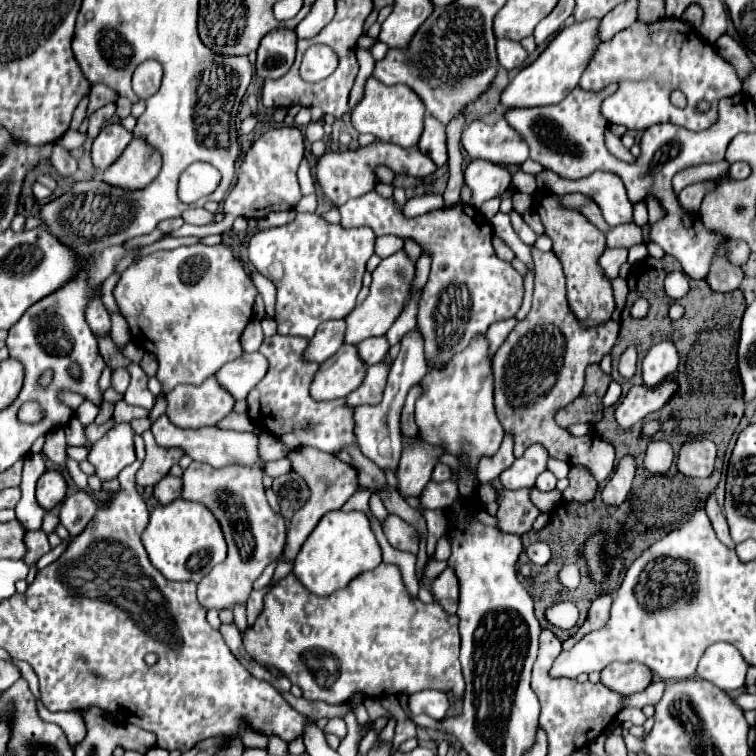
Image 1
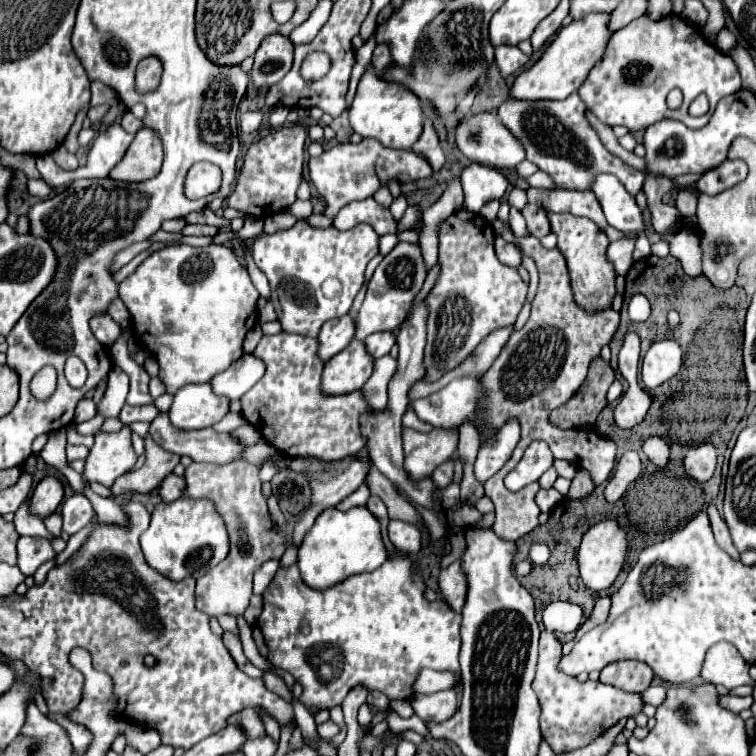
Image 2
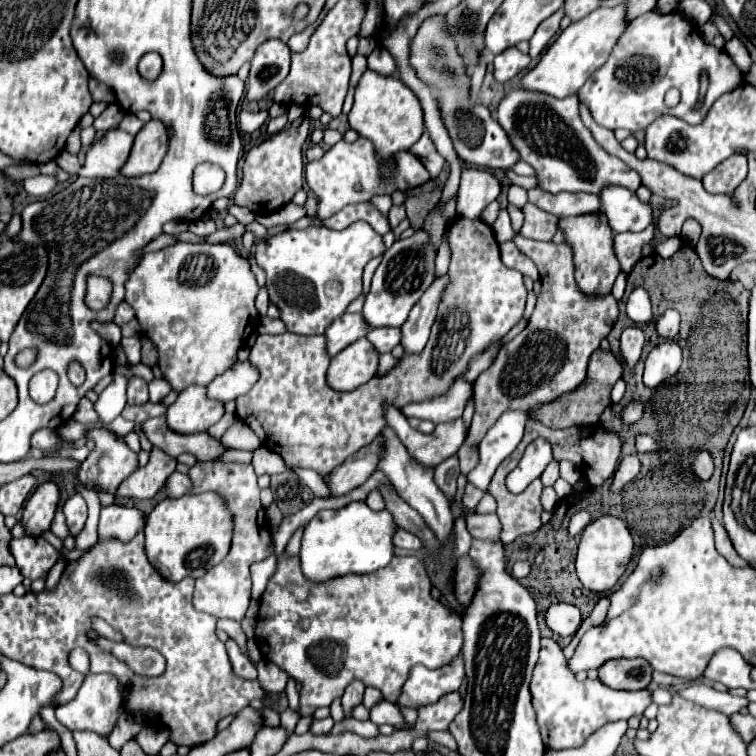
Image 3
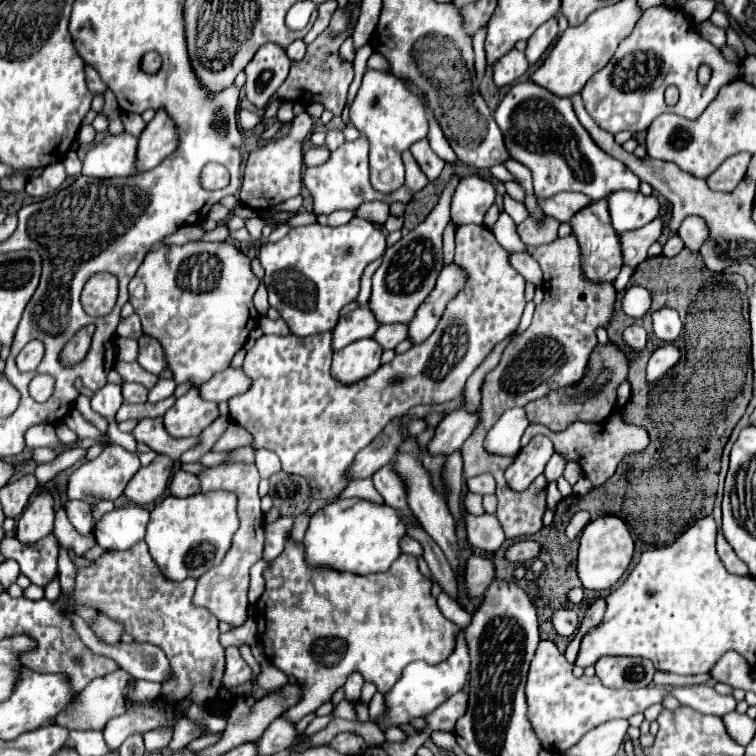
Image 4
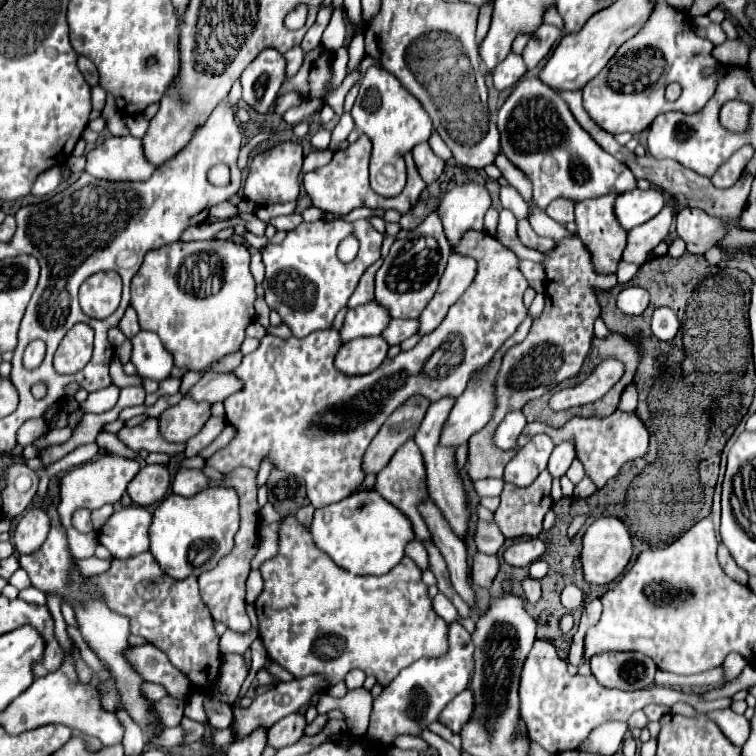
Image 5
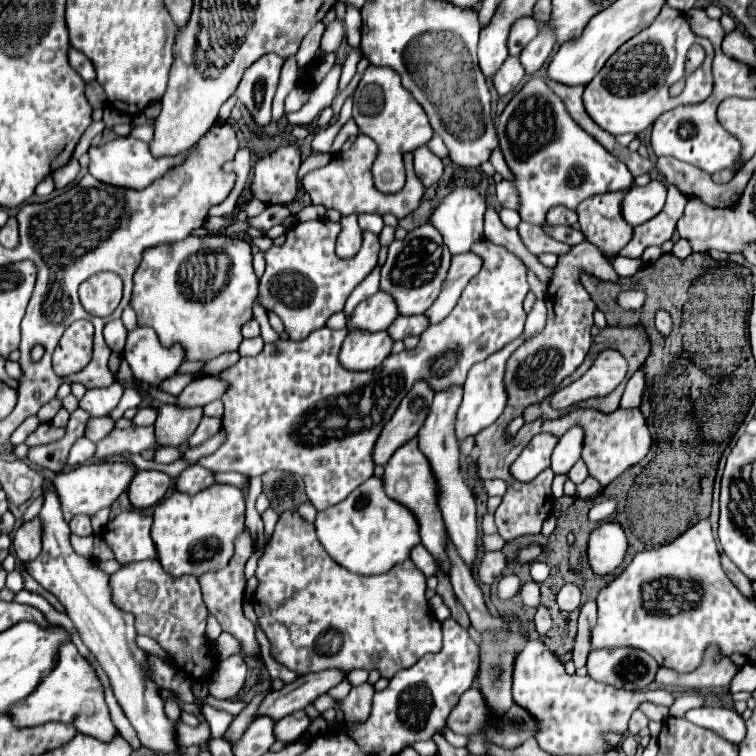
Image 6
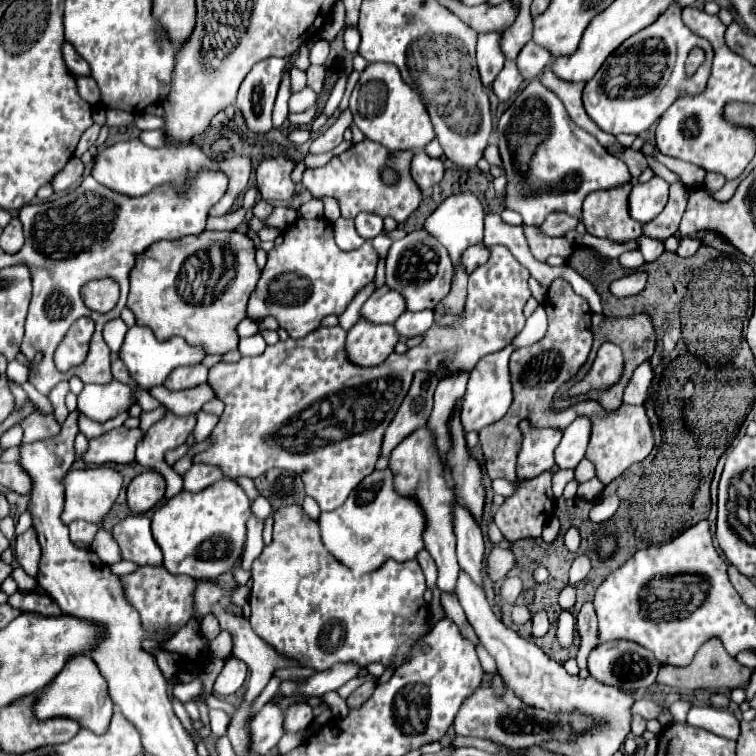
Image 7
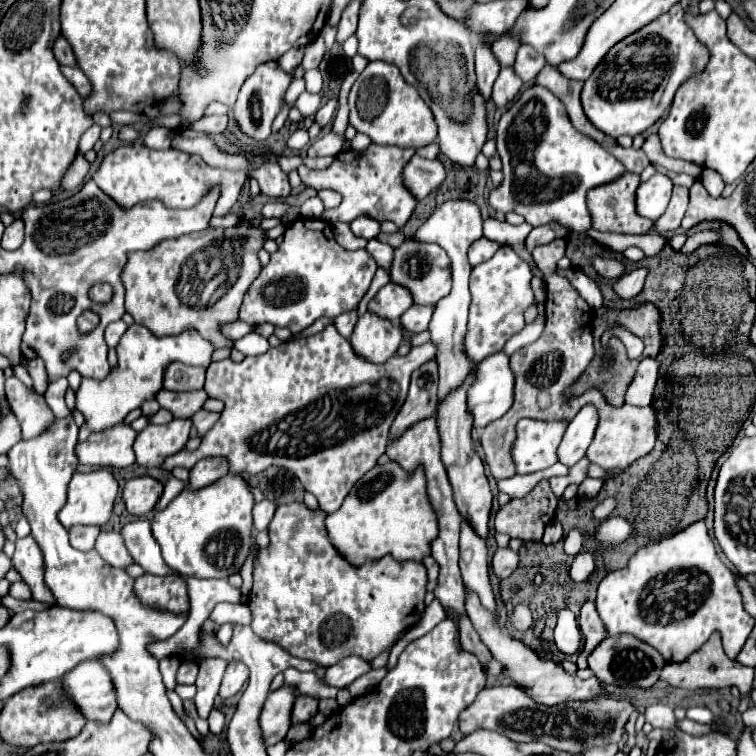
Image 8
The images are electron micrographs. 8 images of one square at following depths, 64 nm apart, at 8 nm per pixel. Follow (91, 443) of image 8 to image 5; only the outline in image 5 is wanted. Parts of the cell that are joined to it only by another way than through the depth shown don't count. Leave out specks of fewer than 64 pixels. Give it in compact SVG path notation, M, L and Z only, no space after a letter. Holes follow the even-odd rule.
M148 418L140 426L134 426L134 428L122 428L116 436L122 444L132 448L134 452L146 450L146 452L166 452L166 454L174 456L186 448L184 444L166 442L158 432L158 420L156 418Z

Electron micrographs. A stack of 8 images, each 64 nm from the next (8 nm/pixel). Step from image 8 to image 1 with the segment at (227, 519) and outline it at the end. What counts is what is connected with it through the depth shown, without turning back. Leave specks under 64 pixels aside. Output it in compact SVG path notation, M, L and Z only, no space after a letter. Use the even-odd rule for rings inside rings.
M184 498L174 500L168 506L158 506L150 514L150 524L142 534L142 544L154 568L158 568L168 580L194 580L200 582L216 564L226 558L226 540L220 522L204 504L188 502Z

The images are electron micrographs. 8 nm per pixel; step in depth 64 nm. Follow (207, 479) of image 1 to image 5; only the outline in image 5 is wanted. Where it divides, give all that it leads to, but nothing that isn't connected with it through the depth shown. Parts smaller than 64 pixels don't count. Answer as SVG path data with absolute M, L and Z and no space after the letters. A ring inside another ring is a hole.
M236 468L230 474L226 474L224 486L232 486L238 496L240 496L240 530L234 538L234 548L228 556L224 556L224 560L220 560L220 564L214 570L208 570L204 574L198 576L198 584L200 584L200 596L204 600L204 604L210 608L210 614L214 620L226 624L230 630L238 632L238 634L246 634L252 630L250 618L246 614L246 578L250 572L250 560L254 558L256 550L258 550L258 502L256 502L256 472L250 468Z

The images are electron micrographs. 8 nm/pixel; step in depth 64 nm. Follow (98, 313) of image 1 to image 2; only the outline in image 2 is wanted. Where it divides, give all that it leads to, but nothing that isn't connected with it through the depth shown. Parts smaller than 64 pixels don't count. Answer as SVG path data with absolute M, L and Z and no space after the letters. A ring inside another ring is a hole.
M102 314L92 318L92 332L102 344L114 344L120 338L122 328L110 318L110 314Z

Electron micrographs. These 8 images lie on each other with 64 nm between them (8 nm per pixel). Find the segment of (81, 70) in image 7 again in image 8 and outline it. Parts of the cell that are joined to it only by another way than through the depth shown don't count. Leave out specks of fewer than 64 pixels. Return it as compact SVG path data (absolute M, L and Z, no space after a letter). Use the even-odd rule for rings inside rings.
M58 36L58 40L54 42L54 56L56 56L56 60L58 60L60 64L64 64L64 66L76 66L72 48L70 48L70 44L66 42L64 36Z

